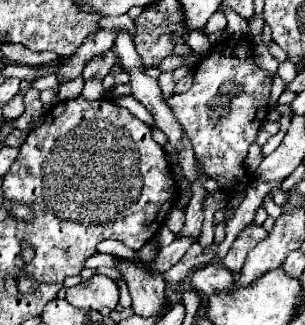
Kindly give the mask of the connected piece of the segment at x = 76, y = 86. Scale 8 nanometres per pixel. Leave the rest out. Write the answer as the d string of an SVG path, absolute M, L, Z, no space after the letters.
M80 76L74 78L74 80L66 80L66 82L62 82L62 84L60 84L60 92L58 92L60 102L66 102L66 100L74 100L74 98L78 98L80 92L82 92L82 84L84 84L84 80L82 80Z

